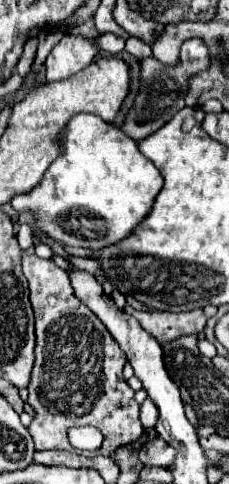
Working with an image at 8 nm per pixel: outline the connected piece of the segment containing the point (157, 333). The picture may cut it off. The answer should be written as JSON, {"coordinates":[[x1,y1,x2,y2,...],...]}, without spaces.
{"coordinates":[[126,304,124,311,133,315,139,321,139,325,159,343,169,343,169,339,177,339,177,335,201,333,207,323,203,309,187,311,187,313,169,313,169,311,135,310]]}

